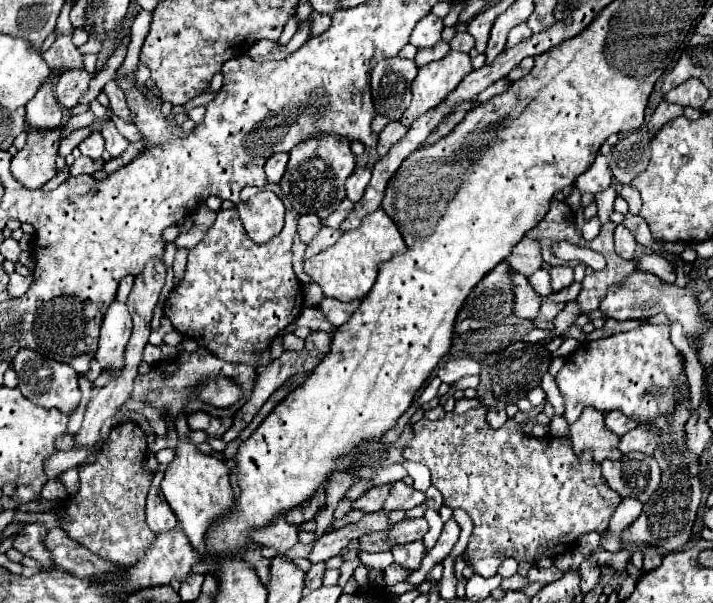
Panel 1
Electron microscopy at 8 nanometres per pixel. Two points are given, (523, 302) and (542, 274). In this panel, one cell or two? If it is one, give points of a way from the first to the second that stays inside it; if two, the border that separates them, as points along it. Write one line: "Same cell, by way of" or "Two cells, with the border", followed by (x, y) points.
Two cells, with the border (528, 278), (530, 285), (533, 287), (533, 290), (536, 291), (536, 293), (541, 298), (543, 298)

